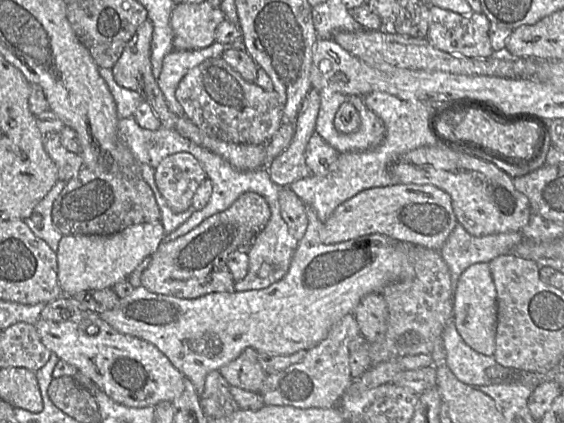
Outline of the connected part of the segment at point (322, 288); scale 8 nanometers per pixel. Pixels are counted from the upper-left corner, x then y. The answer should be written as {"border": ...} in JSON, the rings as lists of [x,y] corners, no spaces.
{"border":[[[306,205],[306,213],[308,218],[308,226],[303,237],[298,241],[289,270],[281,280],[273,283],[269,287],[260,290],[249,290],[242,292],[234,290],[214,292],[195,299],[181,299],[169,295],[153,293],[143,286],[138,286],[130,295],[120,299],[115,308],[100,313],[99,317],[120,333],[143,339],[155,345],[168,357],[171,363],[183,374],[183,376],[193,383],[196,391],[200,394],[204,389],[205,378],[208,373],[218,371],[222,366],[235,360],[246,348],[252,348],[256,350],[257,353],[268,353],[274,355],[290,355],[302,350],[308,350],[324,340],[331,328],[343,317],[352,314],[360,301],[366,295],[371,293],[381,293],[386,286],[392,283],[413,280],[415,276],[415,262],[417,261],[417,247],[419,246],[400,242],[381,234],[370,234],[336,244],[324,244],[320,241],[319,237],[323,223],[319,220],[314,209],[308,205]]]}

